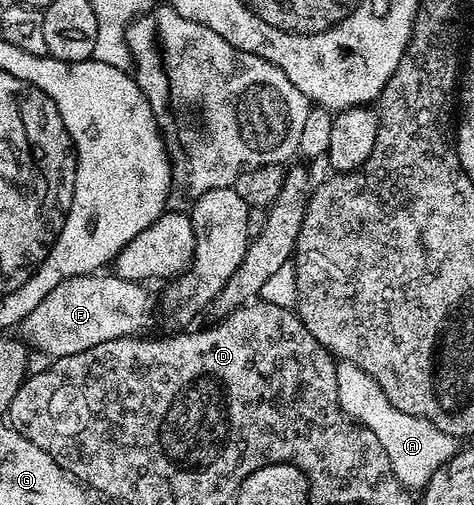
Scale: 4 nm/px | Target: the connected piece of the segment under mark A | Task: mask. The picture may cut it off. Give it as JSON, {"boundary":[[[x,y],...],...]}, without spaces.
{"boundary":[[[341,361],[336,368],[336,379],[340,407],[349,418],[370,428],[370,432],[378,436],[378,444],[382,444],[390,460],[392,474],[404,486],[422,488],[440,466],[456,455],[458,439],[453,434],[442,432],[442,428],[430,424],[425,418],[410,416],[394,408],[380,385],[353,362]]]}

